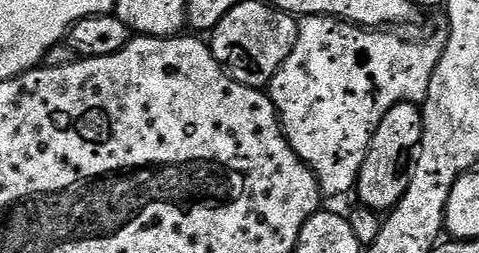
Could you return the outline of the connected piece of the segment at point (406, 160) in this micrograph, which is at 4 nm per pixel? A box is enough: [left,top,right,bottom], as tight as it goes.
[358,104,423,214]

